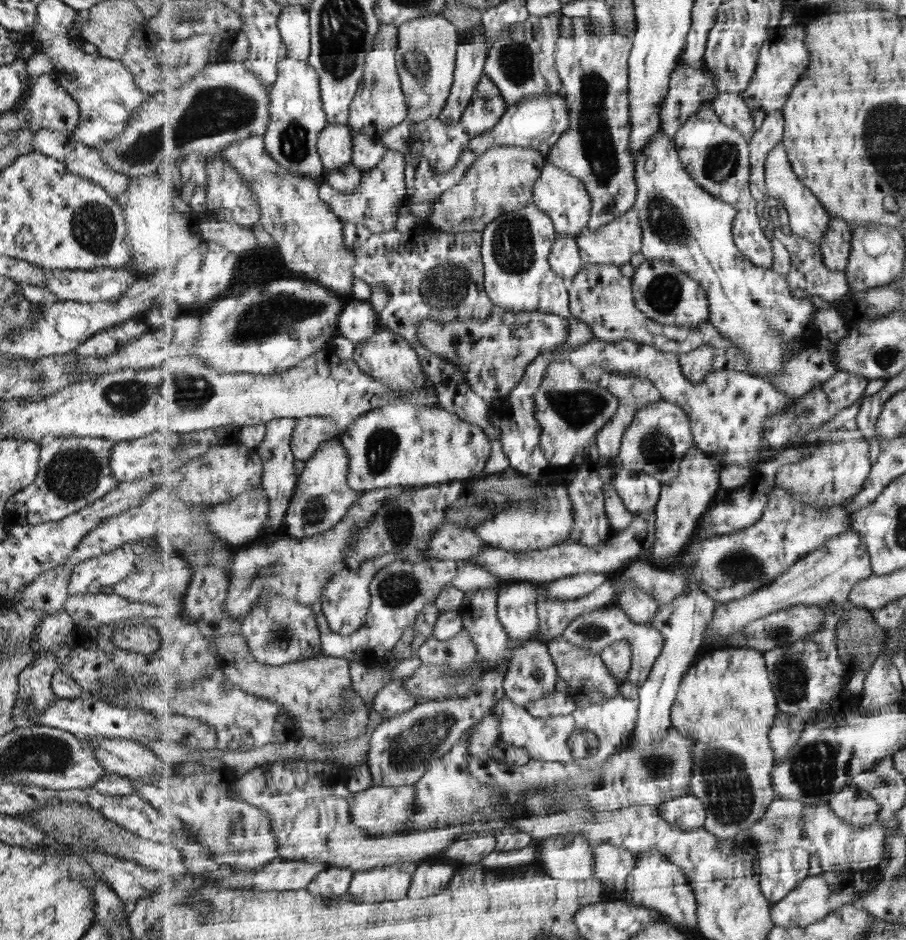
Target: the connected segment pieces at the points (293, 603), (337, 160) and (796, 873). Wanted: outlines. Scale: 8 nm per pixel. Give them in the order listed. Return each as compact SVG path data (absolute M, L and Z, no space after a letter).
M268 592L262 596L258 606L242 621L242 633L251 647L251 653L260 663L266 663L267 666L285 666L295 661L311 659L324 654L323 648L321 648L321 632L317 628L314 608L290 598L283 598L280 594Z
M329 124L322 130L318 140L318 151L322 155L326 172L352 163L355 132L349 124L345 126Z
M804 848L773 851L760 856L763 895L772 904L783 901L817 869L815 857Z

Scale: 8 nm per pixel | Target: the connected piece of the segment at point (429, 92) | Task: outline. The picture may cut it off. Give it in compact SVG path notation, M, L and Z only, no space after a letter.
M443 13L428 14L402 24L399 29L399 48L396 52L402 89L406 93L409 114L400 125L390 128L380 139L393 150L411 152L412 126L432 116L440 116L448 103L455 82L458 48L461 43L458 26Z

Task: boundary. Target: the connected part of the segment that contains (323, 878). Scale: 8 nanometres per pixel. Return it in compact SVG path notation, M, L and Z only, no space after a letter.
M333 867L322 870L314 876L309 884L309 892L315 897L337 898L350 893L350 884L354 877L354 871L347 867Z

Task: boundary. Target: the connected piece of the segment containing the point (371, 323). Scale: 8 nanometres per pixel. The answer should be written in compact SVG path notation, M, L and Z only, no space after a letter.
M352 299L338 319L339 335L355 346L371 339L380 327L380 316L369 301Z

